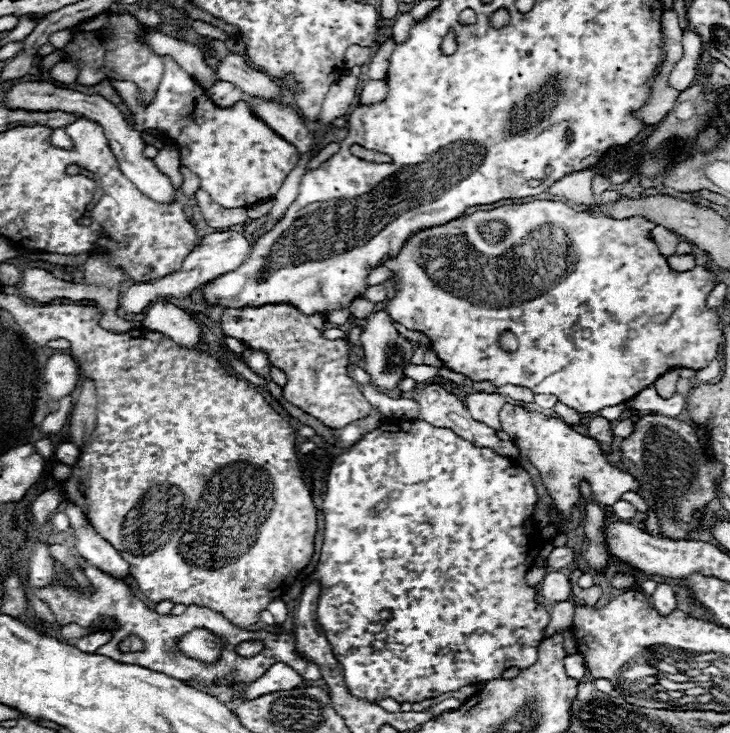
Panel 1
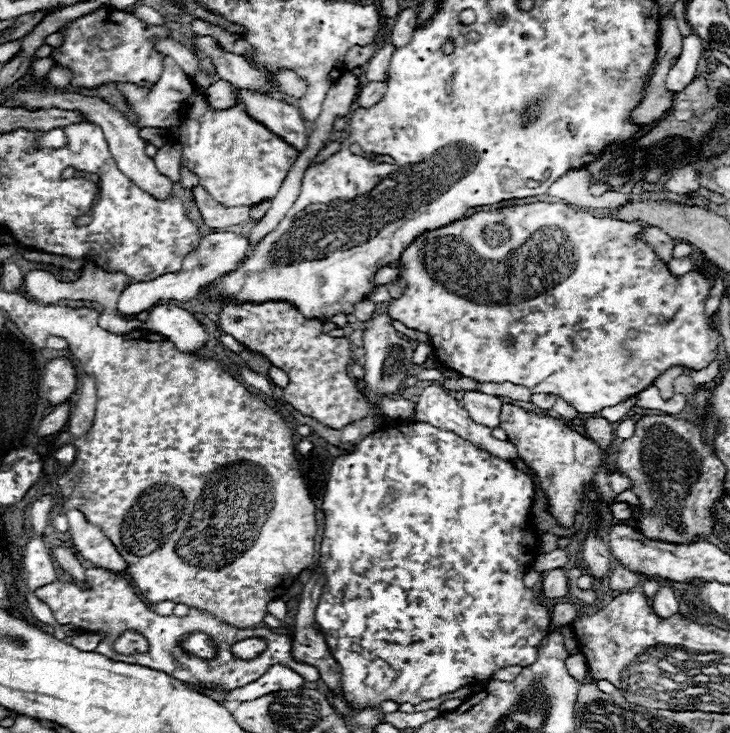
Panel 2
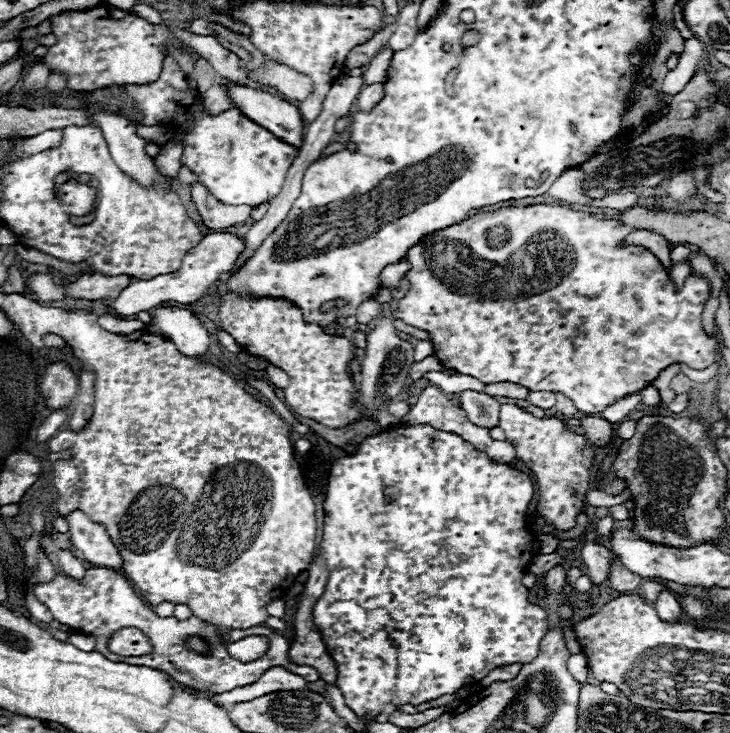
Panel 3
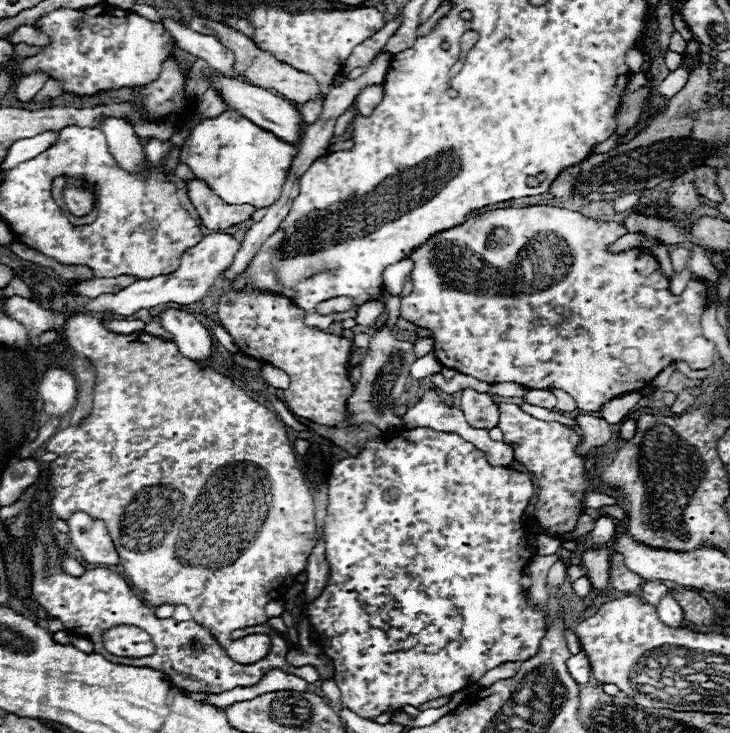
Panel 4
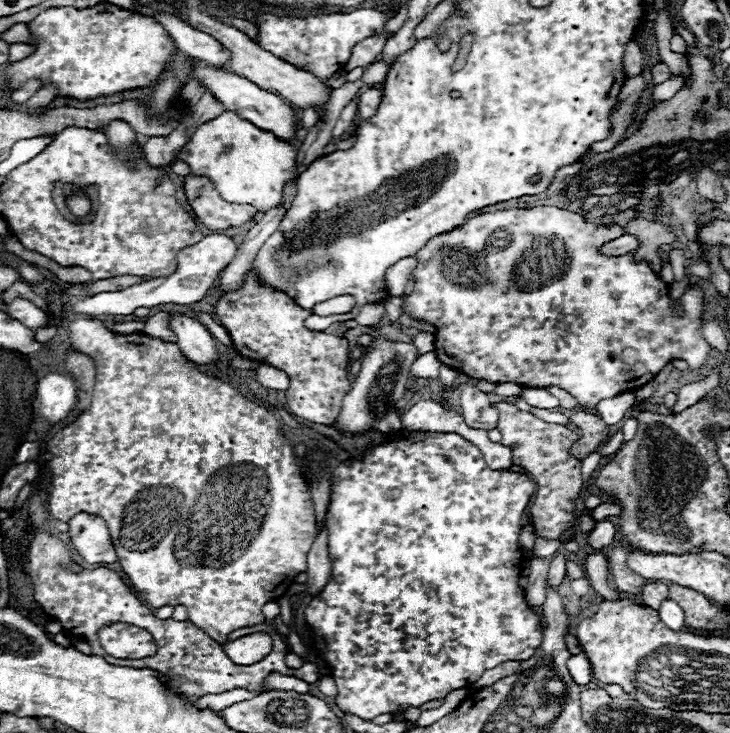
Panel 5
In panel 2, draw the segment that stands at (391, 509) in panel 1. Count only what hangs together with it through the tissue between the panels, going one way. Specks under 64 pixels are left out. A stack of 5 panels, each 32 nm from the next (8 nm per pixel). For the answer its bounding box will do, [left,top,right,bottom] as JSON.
[316,420,550,708]

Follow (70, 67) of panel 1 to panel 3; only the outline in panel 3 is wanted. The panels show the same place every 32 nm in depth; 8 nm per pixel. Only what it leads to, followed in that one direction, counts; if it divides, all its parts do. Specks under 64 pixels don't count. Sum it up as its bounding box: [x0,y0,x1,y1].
[46,74,68,92]

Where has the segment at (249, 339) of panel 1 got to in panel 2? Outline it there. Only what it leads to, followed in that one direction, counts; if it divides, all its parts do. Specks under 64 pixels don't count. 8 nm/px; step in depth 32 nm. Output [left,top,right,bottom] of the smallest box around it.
[220,302,372,428]

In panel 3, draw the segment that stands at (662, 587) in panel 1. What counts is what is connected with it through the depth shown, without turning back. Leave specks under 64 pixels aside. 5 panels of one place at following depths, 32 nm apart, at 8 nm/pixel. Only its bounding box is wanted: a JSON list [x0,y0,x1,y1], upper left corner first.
[654,588,682,622]

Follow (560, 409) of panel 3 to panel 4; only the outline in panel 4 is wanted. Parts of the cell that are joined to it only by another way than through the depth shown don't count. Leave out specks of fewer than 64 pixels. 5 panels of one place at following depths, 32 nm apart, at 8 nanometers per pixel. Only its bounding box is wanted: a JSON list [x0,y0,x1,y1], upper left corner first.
[552,390,576,414]

